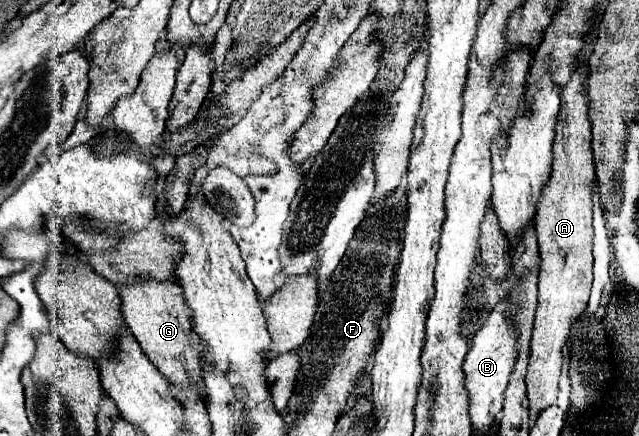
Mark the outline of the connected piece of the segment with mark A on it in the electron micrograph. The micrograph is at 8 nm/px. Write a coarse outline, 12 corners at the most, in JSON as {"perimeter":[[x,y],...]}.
{"perimeter":[[583,58],[561,90],[537,206],[539,304],[529,416],[555,404],[563,346],[591,292]]}

